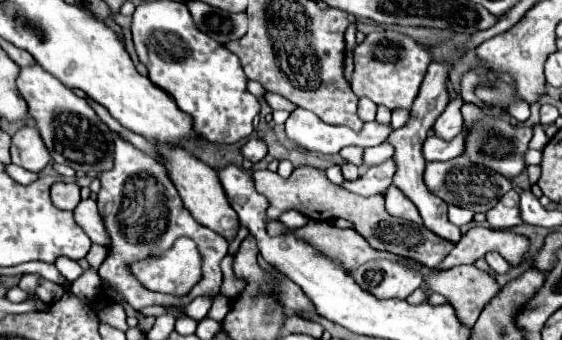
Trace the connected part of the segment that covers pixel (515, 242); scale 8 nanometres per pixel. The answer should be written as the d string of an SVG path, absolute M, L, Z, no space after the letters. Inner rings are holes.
M473 227L469 229L455 249L445 257L445 261L439 265L439 269L449 269L455 265L475 263L477 259L485 257L487 251L497 251L511 267L519 267L523 263L523 255L529 251L531 241L525 235L519 235L515 231L503 229L487 229L487 227Z

